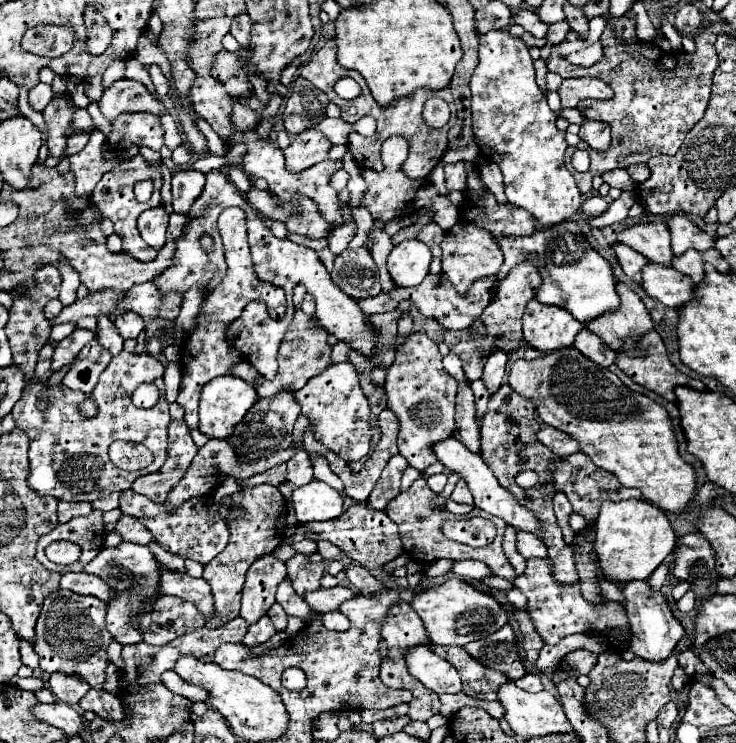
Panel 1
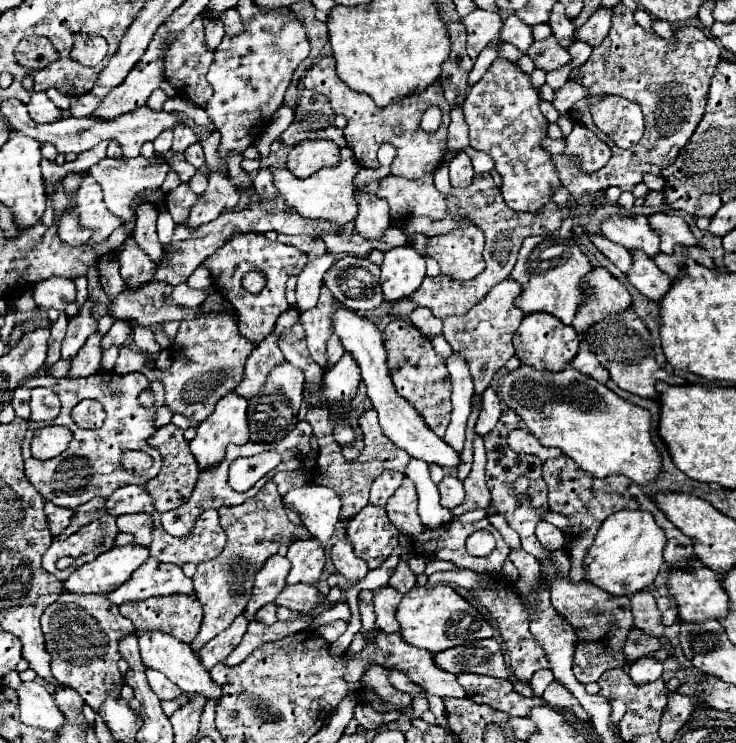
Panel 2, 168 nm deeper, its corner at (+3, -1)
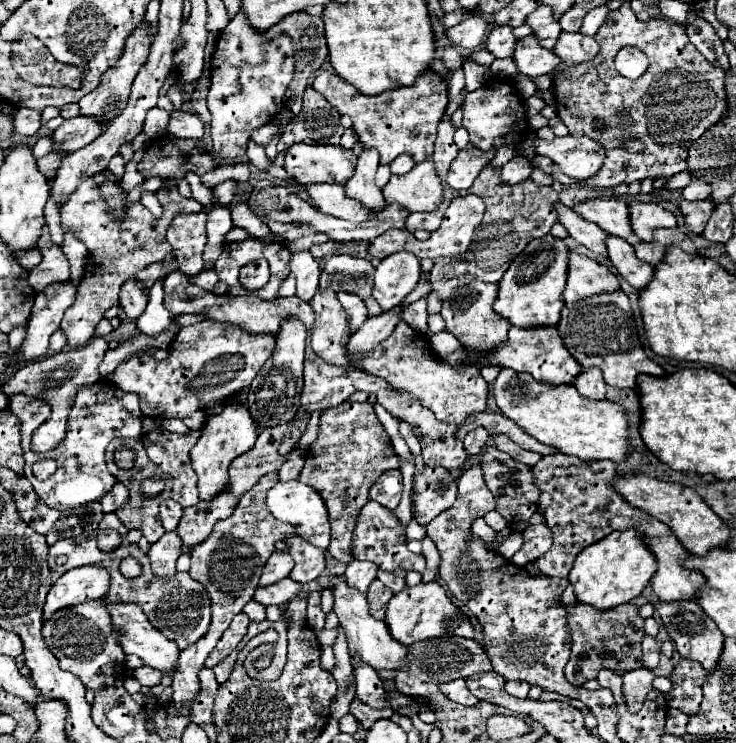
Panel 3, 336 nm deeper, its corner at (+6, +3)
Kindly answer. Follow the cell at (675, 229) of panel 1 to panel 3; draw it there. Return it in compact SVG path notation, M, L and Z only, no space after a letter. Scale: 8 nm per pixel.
M631 201L629 203L629 217L631 217L631 229L637 233L641 241L651 241L655 229L659 227L677 227L677 219L673 213L665 211L657 203L641 203L641 201Z

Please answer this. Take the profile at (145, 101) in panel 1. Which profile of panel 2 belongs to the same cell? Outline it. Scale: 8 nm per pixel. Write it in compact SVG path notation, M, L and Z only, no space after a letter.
M84 93L84 95L78 95L74 101L72 101L72 107L70 107L70 113L74 117L84 117L84 115L92 115L98 105L102 103L100 97L94 97L92 93Z

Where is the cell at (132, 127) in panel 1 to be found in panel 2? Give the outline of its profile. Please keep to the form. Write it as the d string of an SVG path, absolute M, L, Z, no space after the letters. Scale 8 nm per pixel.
M166 129L166 131L162 131L162 133L154 139L156 155L158 155L158 157L164 157L164 155L170 151L170 147L172 147L172 131Z

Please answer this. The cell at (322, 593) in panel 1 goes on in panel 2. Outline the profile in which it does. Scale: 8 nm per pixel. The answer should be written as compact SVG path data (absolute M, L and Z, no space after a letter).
M292 585L286 587L274 601L280 607L288 607L300 613L312 613L314 607L320 603L320 593L316 585Z

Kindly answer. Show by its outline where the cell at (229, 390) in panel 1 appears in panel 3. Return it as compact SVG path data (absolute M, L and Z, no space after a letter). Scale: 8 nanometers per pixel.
M225 405L225 409L219 415L211 417L205 423L201 433L203 433L201 439L193 447L191 461L193 461L193 469L195 469L197 477L199 477L199 483L197 483L199 501L213 501L221 491L225 491L229 487L227 469L229 469L231 461L253 449L255 439L257 439L257 431L255 431L251 415L249 415L249 411L245 407Z

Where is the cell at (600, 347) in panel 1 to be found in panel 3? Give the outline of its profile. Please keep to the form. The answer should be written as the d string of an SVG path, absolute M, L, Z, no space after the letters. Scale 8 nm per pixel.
M599 369L583 371L581 377L577 377L575 387L577 387L577 391L579 391L583 397L593 399L593 401L601 401L601 399L605 399L605 395L607 395L607 391L605 391L607 385L605 385Z

